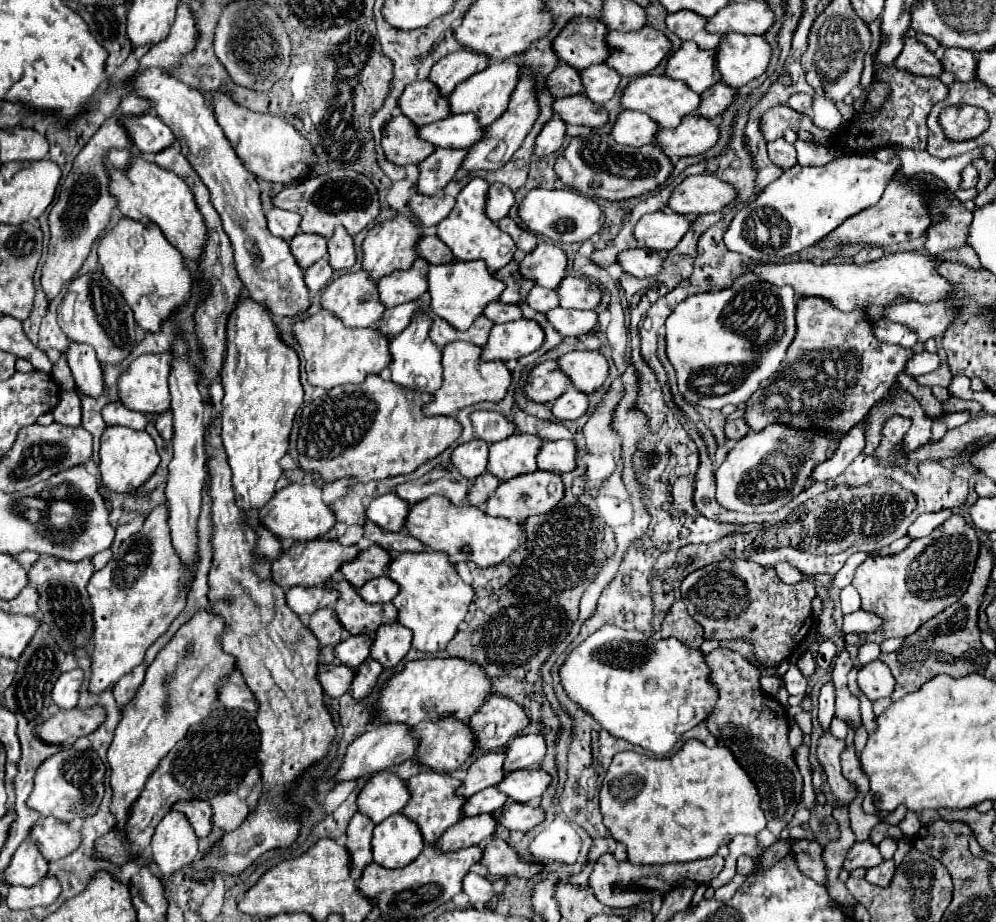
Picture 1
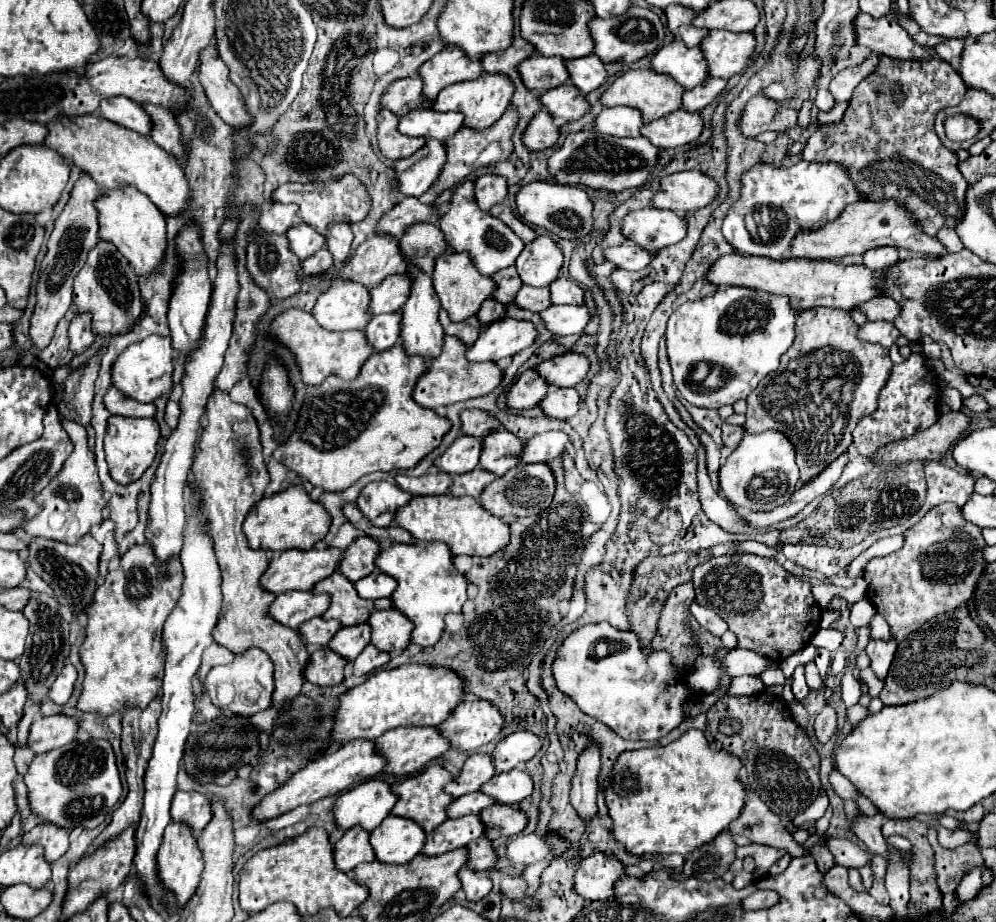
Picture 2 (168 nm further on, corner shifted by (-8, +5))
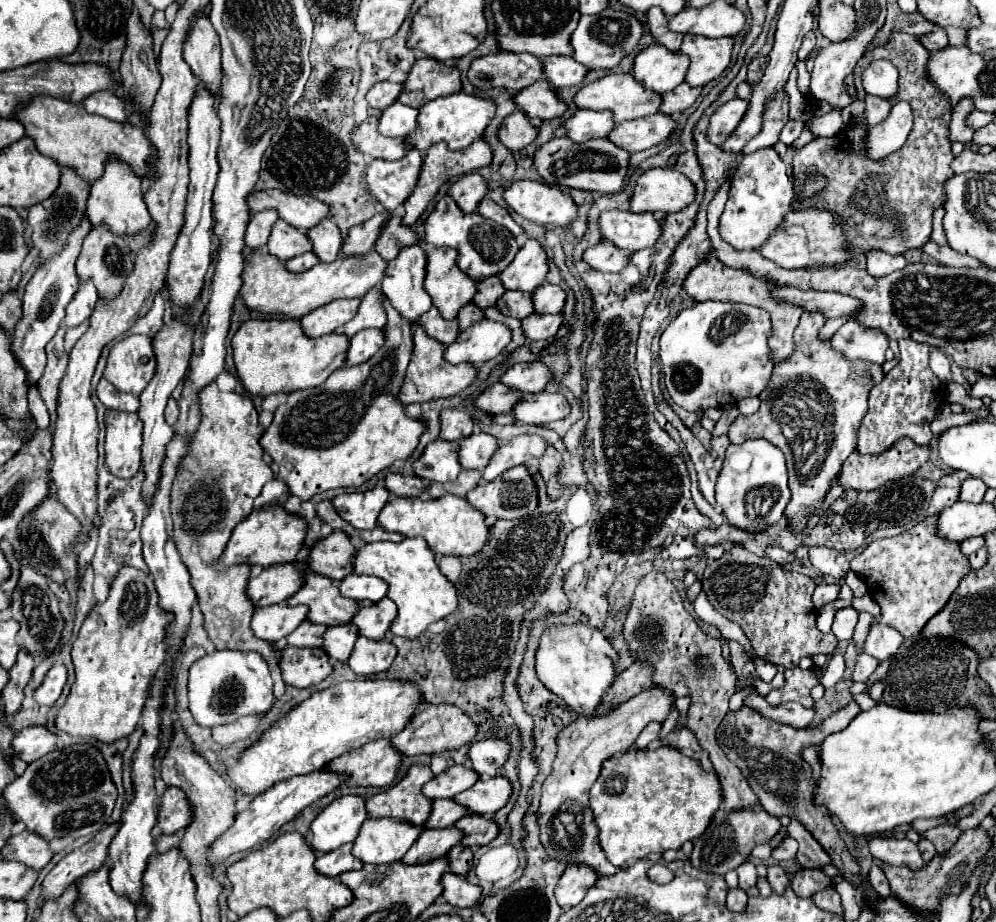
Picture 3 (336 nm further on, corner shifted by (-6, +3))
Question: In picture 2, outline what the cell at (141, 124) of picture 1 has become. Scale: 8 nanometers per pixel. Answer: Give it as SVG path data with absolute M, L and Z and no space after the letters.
M124 96L104 100L100 104L100 114L102 114L102 118L106 118L118 126L140 132L144 136L150 136L152 122L150 122L150 116L146 116L148 112Z

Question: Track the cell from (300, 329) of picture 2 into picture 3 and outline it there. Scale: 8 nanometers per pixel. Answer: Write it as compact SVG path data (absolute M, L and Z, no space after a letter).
M246 320L232 338L236 374L254 396L270 396L320 386L334 370L346 362L348 338L342 334L324 334L308 338L298 320Z

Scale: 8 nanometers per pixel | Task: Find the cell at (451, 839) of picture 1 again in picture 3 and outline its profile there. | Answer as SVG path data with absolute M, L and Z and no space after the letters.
M454 826L442 830L422 830L408 854L404 854L402 864L424 864L434 858L442 858L452 846L460 842L460 838L462 836Z

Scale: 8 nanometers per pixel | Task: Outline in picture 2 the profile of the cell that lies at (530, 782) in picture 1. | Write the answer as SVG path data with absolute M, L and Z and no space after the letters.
M510 770L506 774L496 774L494 780L482 786L482 792L496 798L500 804L520 804L534 792L532 776L526 770Z

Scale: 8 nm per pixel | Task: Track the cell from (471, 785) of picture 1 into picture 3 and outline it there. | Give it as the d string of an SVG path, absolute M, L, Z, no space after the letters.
M450 766L442 774L434 776L422 786L422 794L430 800L454 798L462 790L468 790L478 780L478 774L466 766Z

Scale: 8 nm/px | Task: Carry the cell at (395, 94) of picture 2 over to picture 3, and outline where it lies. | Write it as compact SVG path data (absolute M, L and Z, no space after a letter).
M376 82L368 94L366 94L366 100L372 108L376 110L386 110L392 102L396 102L400 94L400 84L394 84L394 82Z

